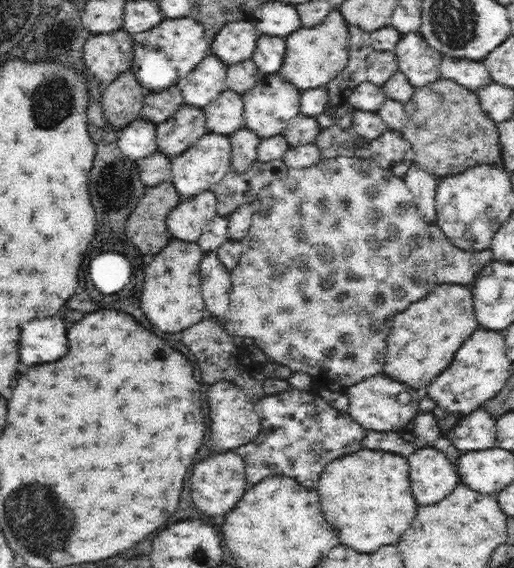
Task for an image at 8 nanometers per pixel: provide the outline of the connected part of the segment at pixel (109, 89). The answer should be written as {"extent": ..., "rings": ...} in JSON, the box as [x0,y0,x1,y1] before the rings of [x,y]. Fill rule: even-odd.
{"extent":[102,69,146,132],"rings":[[[131,69],[122,72],[102,92],[102,111],[117,132],[141,117],[146,90]]]}

